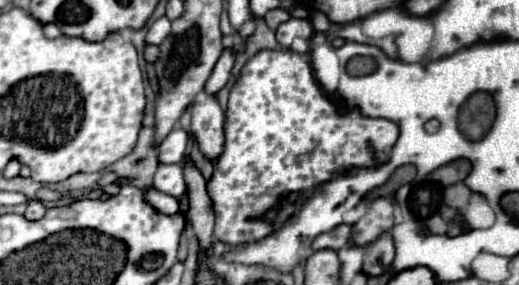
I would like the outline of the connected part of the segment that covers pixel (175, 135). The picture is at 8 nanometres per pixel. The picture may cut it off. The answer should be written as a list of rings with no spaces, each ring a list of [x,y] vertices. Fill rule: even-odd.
[[[174,128],[158,148],[158,160],[162,164],[180,164],[184,158],[188,140],[180,140],[180,128]]]

